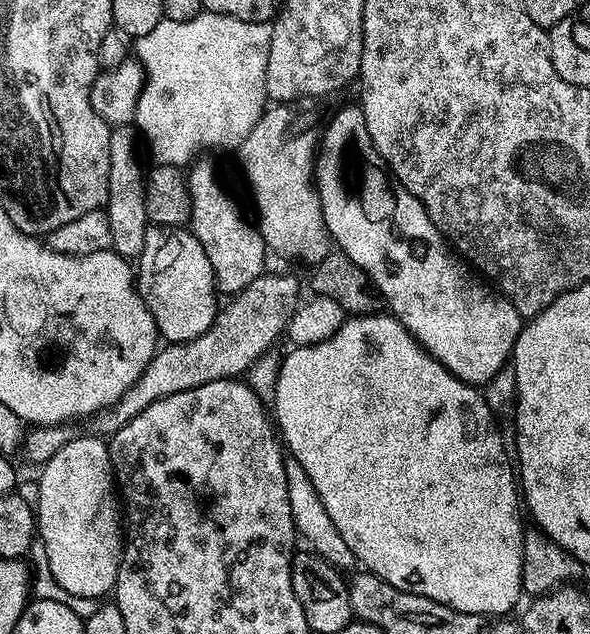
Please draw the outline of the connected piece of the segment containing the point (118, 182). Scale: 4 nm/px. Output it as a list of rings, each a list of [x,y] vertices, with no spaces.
[[[116,129],[110,137],[110,181],[108,182],[108,202],[106,214],[110,221],[110,233],[112,234],[111,250],[117,255],[123,255],[125,259],[135,260],[142,253],[142,245],[146,241],[146,233],[149,229],[148,210],[146,209],[146,182],[145,172],[140,172],[140,163],[136,160],[136,143],[132,140],[133,132],[128,129]]]

